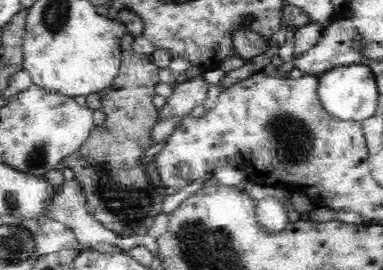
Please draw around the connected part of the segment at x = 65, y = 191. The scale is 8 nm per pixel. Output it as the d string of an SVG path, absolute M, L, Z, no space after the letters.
M74 179L64 181L55 197L53 197L53 201L43 210L45 210L45 214L47 214L49 219L61 222L74 231L77 241L79 242L78 247L80 250L93 248L99 243L104 248L111 247L123 251L127 251L129 248L137 245L143 245L153 251L154 242L147 234L144 236L133 235L131 237L125 237L124 235L119 235L115 231L105 229L103 224L89 213L88 207L86 206L85 194L82 193L81 186L79 186Z

